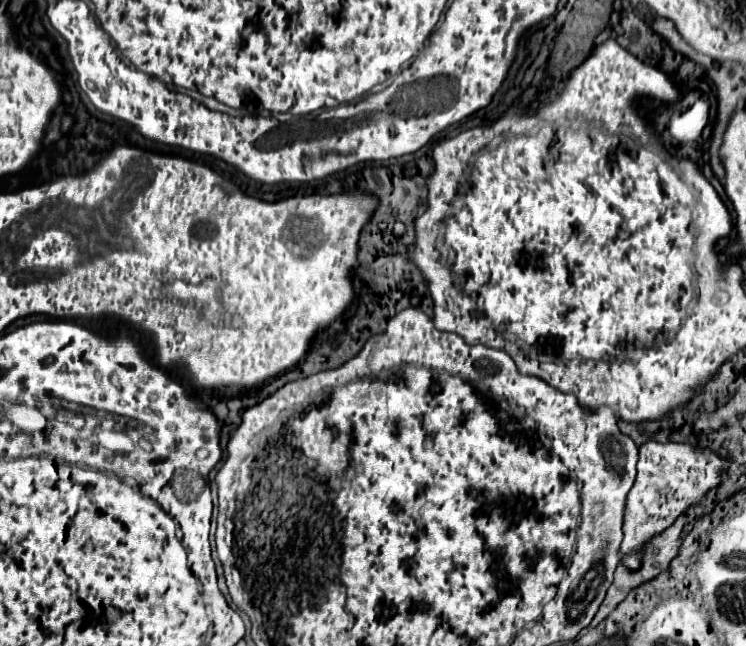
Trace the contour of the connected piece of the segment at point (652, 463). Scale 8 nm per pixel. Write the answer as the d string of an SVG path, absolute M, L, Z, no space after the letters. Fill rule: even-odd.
M648 441L640 447L638 459L638 477L628 493L626 515L624 515L624 541L620 547L622 561L630 569L640 567L640 547L650 541L654 533L664 531L674 523L674 519L684 513L690 505L698 503L702 495L720 485L726 479L722 473L730 463L708 449L694 449L680 443L656 443Z

